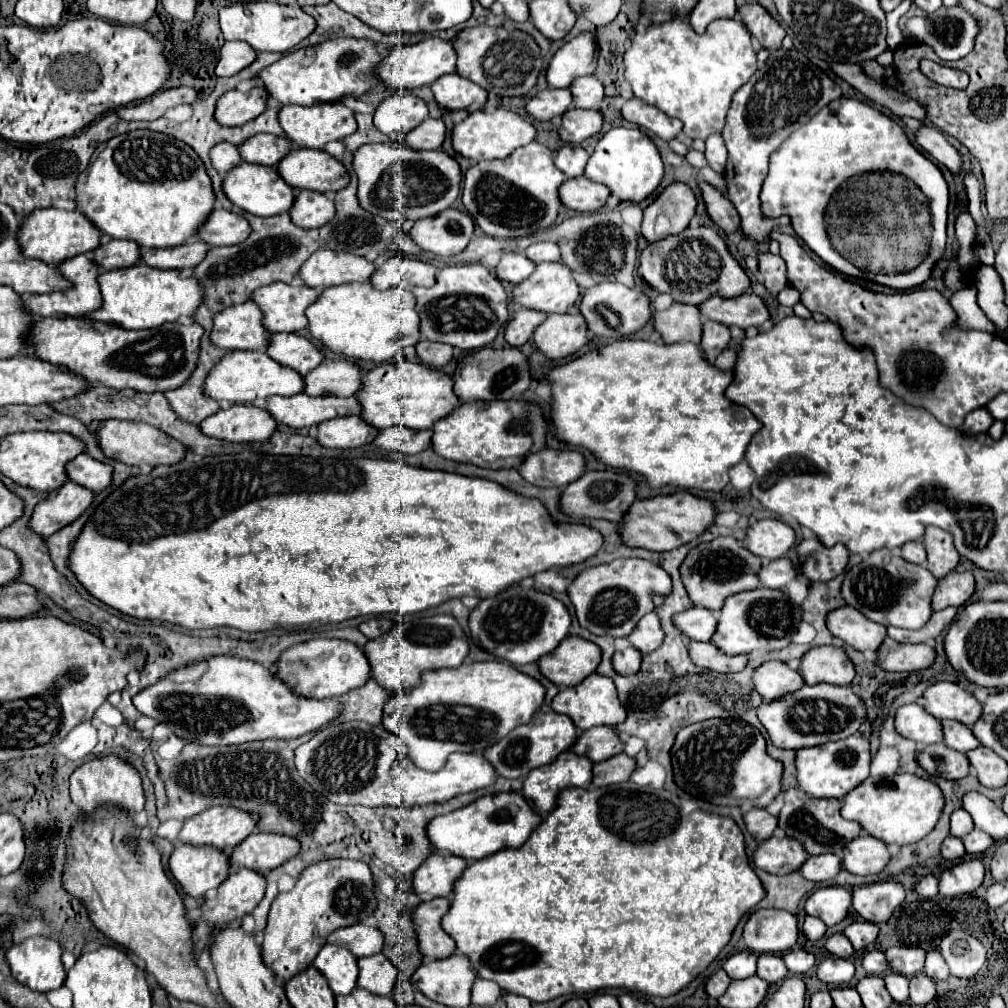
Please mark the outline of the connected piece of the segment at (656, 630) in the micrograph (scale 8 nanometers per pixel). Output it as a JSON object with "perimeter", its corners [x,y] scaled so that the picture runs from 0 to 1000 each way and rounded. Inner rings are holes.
{"perimeter":[[[644,607],[634,615],[630,625],[622,631],[624,639],[632,643],[636,649],[644,649],[654,643],[654,637],[658,637],[658,625],[654,621],[654,613],[650,613],[650,607]]]}

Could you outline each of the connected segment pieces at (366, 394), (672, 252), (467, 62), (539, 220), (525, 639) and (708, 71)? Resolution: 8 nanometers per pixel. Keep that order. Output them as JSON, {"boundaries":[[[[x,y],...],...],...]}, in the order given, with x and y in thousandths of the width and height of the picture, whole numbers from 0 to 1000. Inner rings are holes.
{"boundaries":[[[[414,359],[378,361],[366,367],[360,373],[360,383],[352,395],[358,403],[358,415],[374,427],[394,421],[410,427],[420,427],[426,421],[430,423],[434,415],[443,413],[453,401],[453,395],[447,387],[447,373]]],[[[684,224],[676,232],[644,242],[634,256],[634,274],[652,290],[666,292],[670,300],[689,304],[709,292],[729,296],[743,286],[743,276],[737,266],[723,252],[715,234],[701,224]]],[[[487,26],[459,28],[453,38],[447,40],[447,44],[453,52],[453,73],[493,95],[523,93],[531,85],[533,75],[539,67],[535,46],[525,34],[517,30],[501,30]]],[[[527,141],[495,161],[469,163],[461,171],[457,200],[483,234],[519,236],[551,220],[557,206],[553,188],[559,179],[559,171],[549,163],[549,151],[535,141]]],[[[509,581],[495,587],[491,593],[477,595],[477,599],[465,611],[467,633],[485,649],[507,657],[509,661],[533,657],[539,649],[545,649],[563,631],[566,611],[563,603],[549,591],[533,587],[531,583]]],[[[682,18],[644,24],[640,34],[628,32],[626,48],[620,52],[620,77],[630,97],[674,117],[678,131],[695,139],[717,129],[725,95],[743,81],[749,69],[751,58],[745,36],[735,22],[725,18],[705,22],[699,34],[689,34],[682,26]]]]}

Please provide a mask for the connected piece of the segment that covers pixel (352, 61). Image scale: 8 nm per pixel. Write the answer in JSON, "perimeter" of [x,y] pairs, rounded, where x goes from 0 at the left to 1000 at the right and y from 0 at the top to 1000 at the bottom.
{"perimeter":[[[332,38],[332,42],[318,42],[314,46],[299,48],[283,54],[279,60],[261,67],[255,77],[265,93],[279,103],[311,105],[314,101],[334,101],[342,95],[358,95],[368,85],[376,85],[370,67],[380,58],[380,50],[370,42],[354,38]]]}

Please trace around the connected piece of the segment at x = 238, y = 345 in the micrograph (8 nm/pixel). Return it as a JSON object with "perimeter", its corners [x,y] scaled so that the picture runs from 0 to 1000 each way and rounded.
{"perimeter":[[[251,300],[227,304],[211,313],[207,337],[223,347],[261,347],[265,329],[261,327],[261,312]]]}

